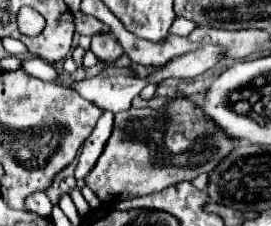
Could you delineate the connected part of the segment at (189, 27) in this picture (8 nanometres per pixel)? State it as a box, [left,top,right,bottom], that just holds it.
[170,16,194,36]

